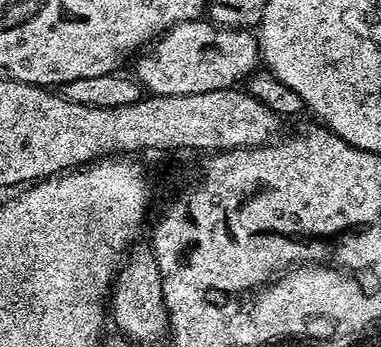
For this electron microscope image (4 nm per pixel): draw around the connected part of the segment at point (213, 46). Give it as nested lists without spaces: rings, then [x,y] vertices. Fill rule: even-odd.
[[[205,19],[178,24],[163,32],[149,50],[137,57],[136,79],[147,93],[156,96],[187,96],[235,87],[237,80],[247,75],[245,34],[231,27],[216,30],[215,25]]]

